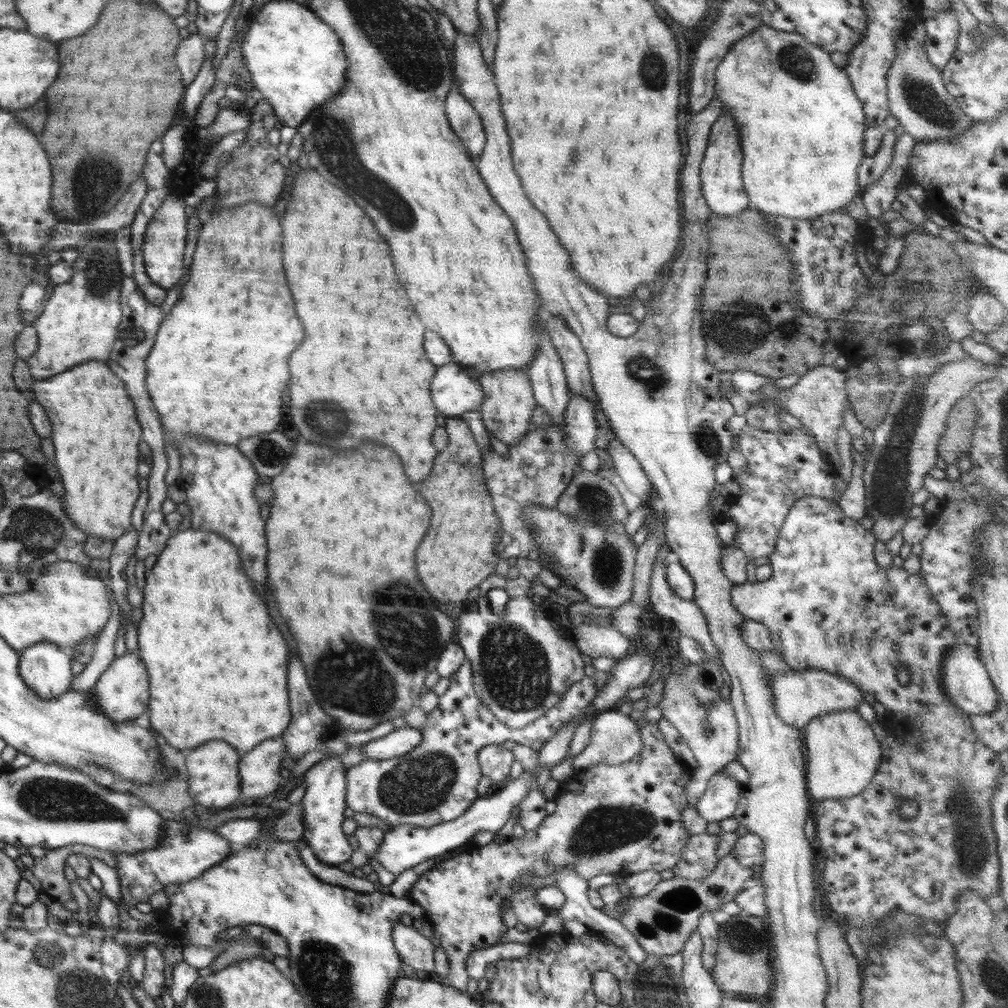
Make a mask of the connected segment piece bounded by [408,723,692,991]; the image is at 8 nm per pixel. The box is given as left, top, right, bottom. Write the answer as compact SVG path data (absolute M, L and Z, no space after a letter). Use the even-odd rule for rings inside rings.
M648 724L647 726L642 726L639 728L640 739L642 739L642 743L644 743L644 750L636 756L636 758L632 758L632 760L628 760L623 763L618 763L616 765L607 765L606 763L598 763L590 768L578 770L575 772L574 776L568 779L568 786L570 784L580 784L582 788L580 788L580 792L576 790L576 792L564 792L562 796L557 795L554 798L556 803L556 812L554 814L548 815L544 821L540 824L540 827L536 829L536 831L526 832L524 837L520 839L510 838L503 843L494 843L494 841L489 842L485 846L479 846L474 850L467 851L464 853L460 853L456 855L454 858L450 860L445 860L444 862L436 865L432 870L429 870L426 874L423 874L416 884L412 886L412 889L408 892L408 898L410 898L414 903L421 905L424 912L426 913L426 918L433 924L435 930L435 936L438 937L440 946L446 951L448 955L448 974L446 984L449 986L453 986L458 990L466 991L466 984L468 982L468 976L466 975L465 961L466 957L474 952L476 949L491 947L494 946L498 938L507 932L508 927L503 923L501 919L501 909L506 906L506 900L510 900L510 908L515 912L516 918L522 924L524 924L528 928L539 927L542 924L547 923L548 919L548 908L543 904L540 904L535 897L535 892L538 890L532 889L532 887L520 889L520 891L516 891L516 893L512 893L511 886L513 884L518 884L518 878L521 874L525 872L530 872L530 874L534 874L534 876L551 876L552 873L563 869L564 867L573 868L582 878L585 878L587 881L590 878L594 878L594 876L598 876L598 874L616 874L621 877L626 878L628 875L632 873L642 872L645 870L653 870L656 872L660 872L662 870L671 869L677 862L680 860L682 848L687 843L687 831L686 826L682 824L682 811L686 809L688 802L685 791L685 786L689 778L691 777L692 771L688 768L680 758L676 757L676 754L670 750L667 746L660 729L656 726L656 724Z

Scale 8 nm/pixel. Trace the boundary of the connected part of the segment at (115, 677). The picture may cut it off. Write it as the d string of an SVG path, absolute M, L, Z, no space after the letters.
M126 652L125 655L116 657L106 668L106 672L98 678L92 694L96 696L96 701L106 713L106 717L116 723L136 720L143 714L151 703L151 678L148 677L146 664L139 653Z

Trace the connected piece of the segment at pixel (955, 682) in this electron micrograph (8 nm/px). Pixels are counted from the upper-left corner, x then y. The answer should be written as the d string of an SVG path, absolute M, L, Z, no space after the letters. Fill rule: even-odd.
M956 644L950 647L943 658L942 687L948 699L966 716L990 714L1000 706L998 692L977 655L978 647Z

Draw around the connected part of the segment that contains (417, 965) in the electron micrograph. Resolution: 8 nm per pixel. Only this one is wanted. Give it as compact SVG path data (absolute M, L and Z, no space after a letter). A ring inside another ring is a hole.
M400 921L395 924L392 936L402 963L419 971L435 971L436 947L427 936Z

